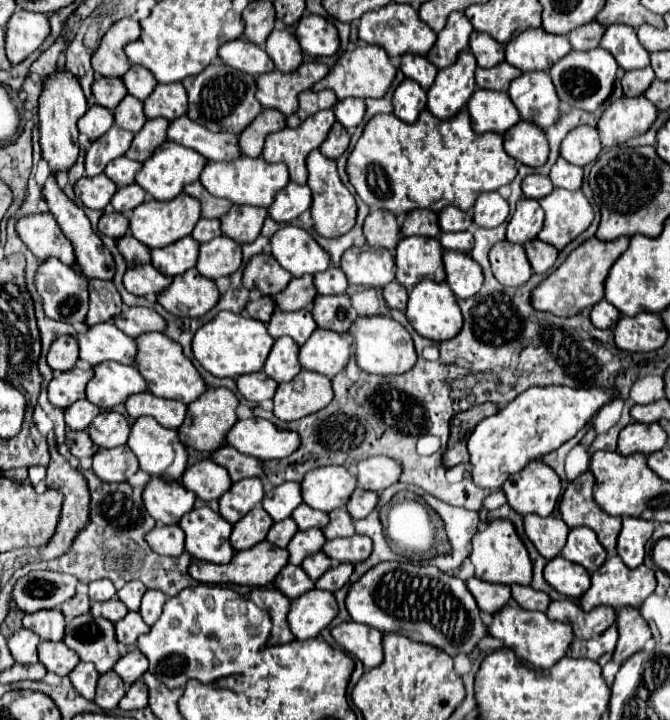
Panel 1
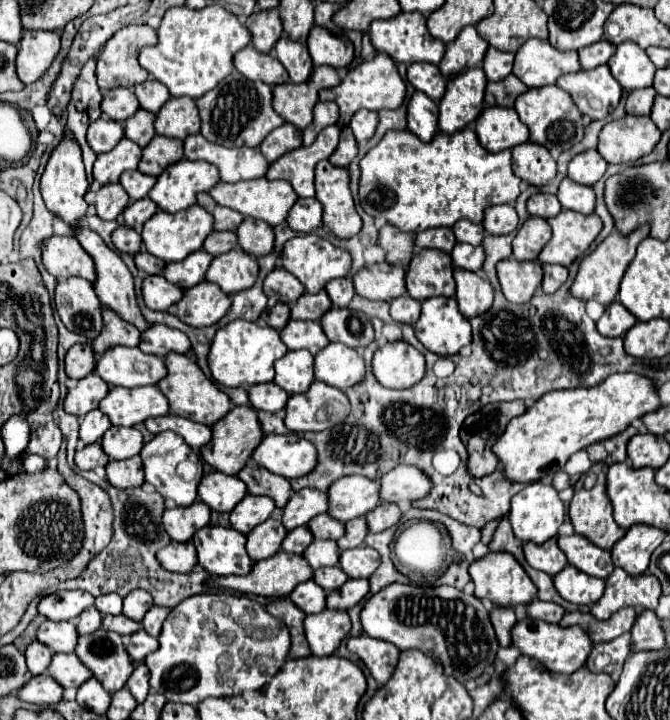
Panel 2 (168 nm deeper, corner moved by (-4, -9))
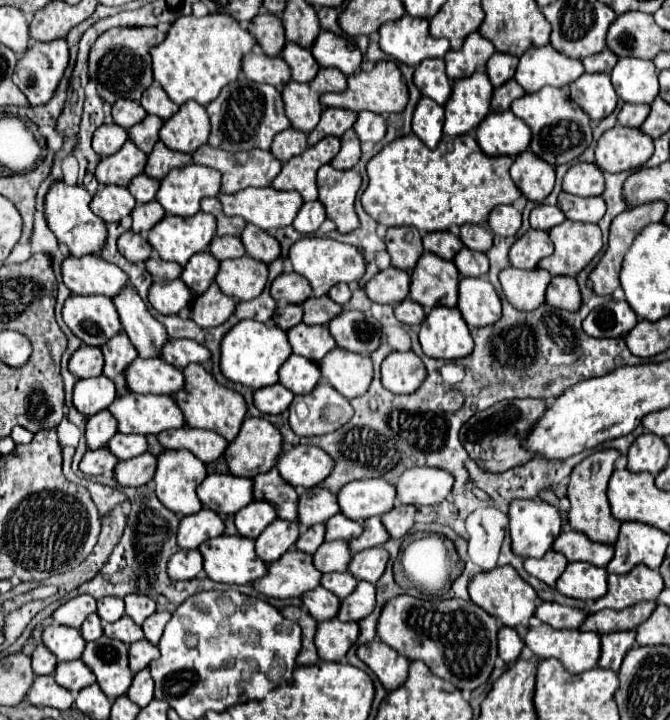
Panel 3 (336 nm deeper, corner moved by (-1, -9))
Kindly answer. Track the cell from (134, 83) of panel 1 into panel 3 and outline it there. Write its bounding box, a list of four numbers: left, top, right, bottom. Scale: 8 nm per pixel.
[141,85,179,121]

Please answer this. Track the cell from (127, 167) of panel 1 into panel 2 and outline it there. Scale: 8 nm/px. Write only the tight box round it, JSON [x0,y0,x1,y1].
[120,171,156,199]

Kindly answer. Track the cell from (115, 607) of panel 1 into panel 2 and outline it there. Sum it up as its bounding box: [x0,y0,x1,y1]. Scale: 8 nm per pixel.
[102,615,140,635]

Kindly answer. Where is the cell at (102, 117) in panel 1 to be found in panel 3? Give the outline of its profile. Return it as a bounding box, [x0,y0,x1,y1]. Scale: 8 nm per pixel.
[93,123,129,157]

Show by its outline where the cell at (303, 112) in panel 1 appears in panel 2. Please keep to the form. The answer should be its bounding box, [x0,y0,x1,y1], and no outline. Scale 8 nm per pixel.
[302,101,338,145]

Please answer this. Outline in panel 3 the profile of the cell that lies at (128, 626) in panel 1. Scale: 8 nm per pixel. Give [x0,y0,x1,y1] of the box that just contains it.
[129,639,159,673]

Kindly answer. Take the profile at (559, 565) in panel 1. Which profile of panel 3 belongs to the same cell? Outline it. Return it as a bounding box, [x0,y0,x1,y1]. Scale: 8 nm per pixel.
[557,563,607,599]

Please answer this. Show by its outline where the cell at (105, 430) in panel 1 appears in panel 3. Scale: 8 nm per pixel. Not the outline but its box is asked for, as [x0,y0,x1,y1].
[107,433,147,459]

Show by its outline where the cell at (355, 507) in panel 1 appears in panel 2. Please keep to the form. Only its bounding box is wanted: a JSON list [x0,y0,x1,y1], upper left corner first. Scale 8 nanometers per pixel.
[366,503,402,531]

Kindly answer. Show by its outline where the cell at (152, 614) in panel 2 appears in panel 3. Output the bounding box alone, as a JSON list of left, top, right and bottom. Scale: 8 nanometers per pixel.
[143,613,171,645]

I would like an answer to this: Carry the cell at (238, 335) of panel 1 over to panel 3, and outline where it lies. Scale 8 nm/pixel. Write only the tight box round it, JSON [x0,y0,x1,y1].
[221,319,291,391]

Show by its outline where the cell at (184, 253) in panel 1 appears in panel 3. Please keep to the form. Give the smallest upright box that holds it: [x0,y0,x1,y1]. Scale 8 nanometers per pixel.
[181,251,219,295]

